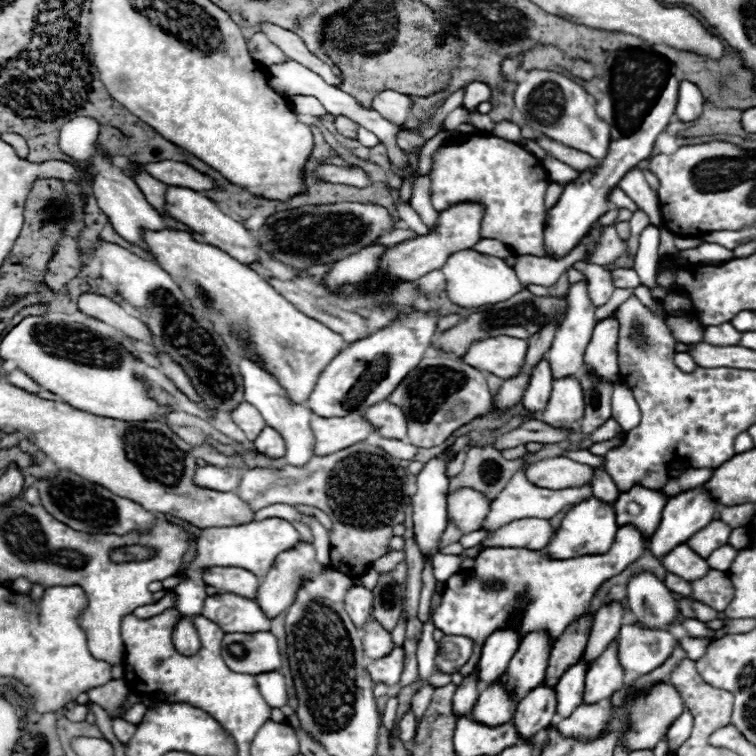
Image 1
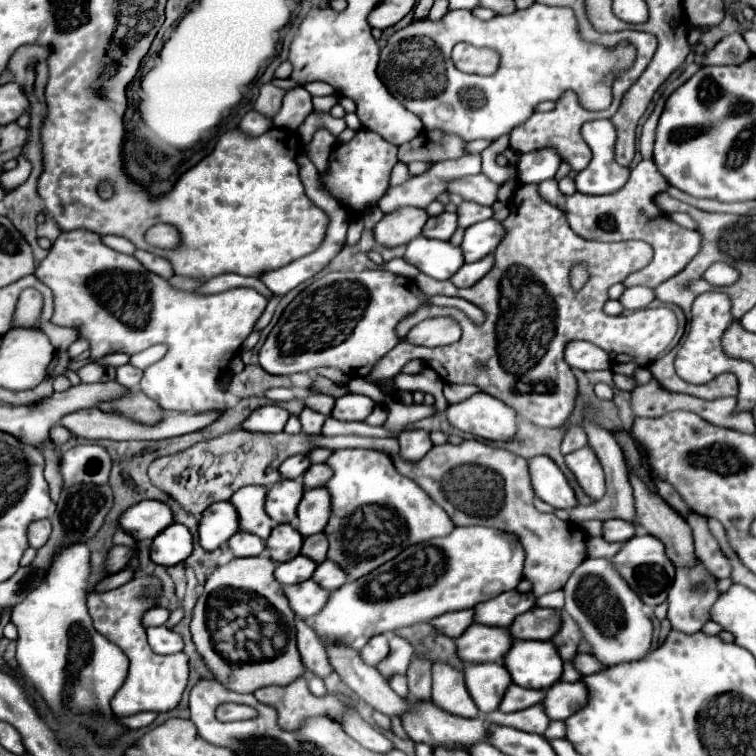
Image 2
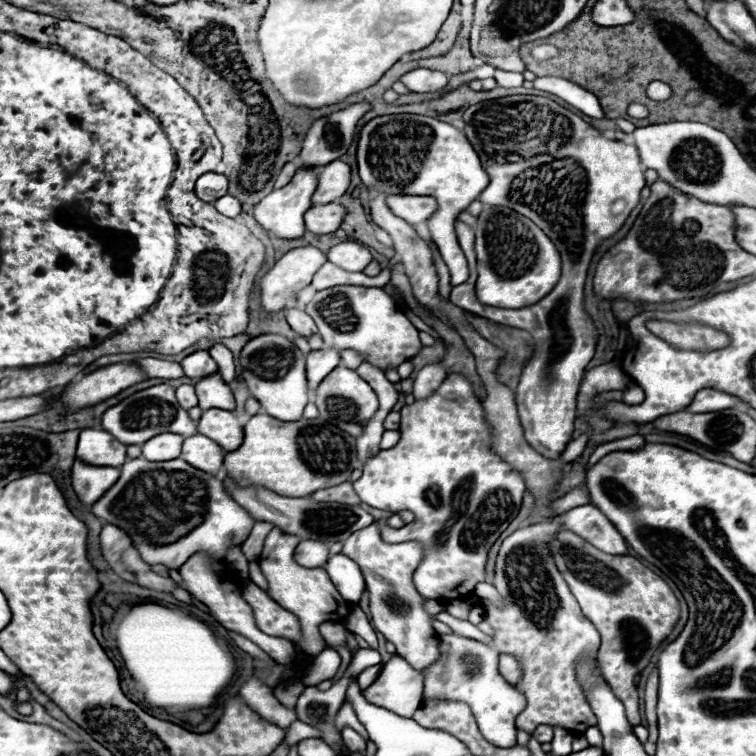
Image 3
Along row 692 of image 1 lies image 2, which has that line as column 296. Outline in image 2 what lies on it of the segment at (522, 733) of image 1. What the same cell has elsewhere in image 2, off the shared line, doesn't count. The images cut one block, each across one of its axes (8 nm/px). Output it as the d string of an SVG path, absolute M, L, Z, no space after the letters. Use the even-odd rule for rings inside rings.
M278 524L266 540L266 554L276 562L288 562L300 554L302 534L290 524Z

